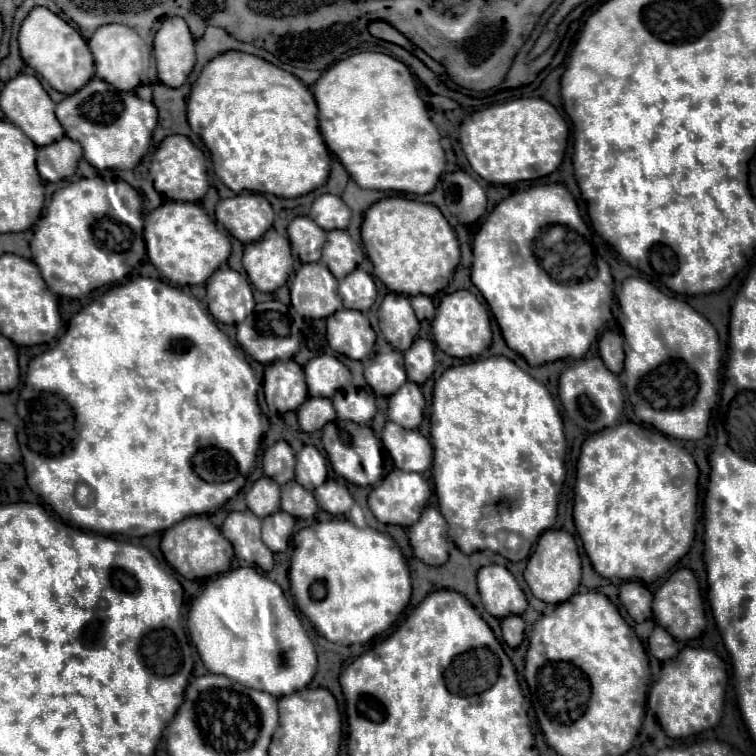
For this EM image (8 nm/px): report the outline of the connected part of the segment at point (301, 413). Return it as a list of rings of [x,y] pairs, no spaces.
[[[307,398],[305,404],[297,410],[299,426],[303,432],[317,432],[321,430],[329,420],[335,420],[335,410],[331,400],[317,400],[317,398]]]

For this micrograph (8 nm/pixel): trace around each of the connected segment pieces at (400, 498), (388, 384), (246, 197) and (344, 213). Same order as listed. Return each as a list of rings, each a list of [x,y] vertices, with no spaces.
[[[393,470],[389,472],[387,476],[377,483],[371,494],[369,494],[369,508],[371,512],[375,514],[375,518],[383,524],[399,524],[399,526],[413,526],[427,500],[431,498],[431,486],[429,482],[421,476],[421,474],[415,474],[415,472],[401,472],[401,470]]]
[[[379,352],[365,368],[365,380],[379,396],[391,396],[407,382],[405,368],[403,368],[403,354],[393,352]]]
[[[237,194],[219,200],[215,218],[231,236],[249,244],[259,240],[273,224],[273,208],[261,194]]]
[[[321,194],[311,210],[309,210],[309,218],[321,226],[323,230],[345,230],[349,226],[349,218],[351,218],[351,210],[345,206],[345,202],[335,196],[335,194]]]

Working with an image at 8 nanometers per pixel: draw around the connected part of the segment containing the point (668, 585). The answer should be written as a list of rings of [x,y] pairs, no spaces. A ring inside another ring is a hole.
[[[679,568],[677,572],[673,572],[667,578],[667,582],[655,592],[653,614],[655,614],[657,624],[669,630],[669,634],[675,640],[693,640],[705,630],[705,612],[703,612],[699,582],[689,568]]]

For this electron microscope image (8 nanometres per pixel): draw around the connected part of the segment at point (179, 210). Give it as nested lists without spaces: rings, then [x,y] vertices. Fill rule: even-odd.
[[[167,200],[157,210],[147,214],[144,218],[144,240],[147,246],[147,256],[151,264],[159,270],[161,278],[169,280],[177,286],[197,286],[209,280],[209,276],[227,262],[231,254],[231,242],[229,236],[221,230],[217,230],[217,224],[207,216],[207,212],[199,204]]]

